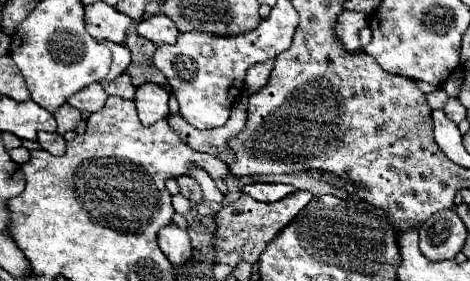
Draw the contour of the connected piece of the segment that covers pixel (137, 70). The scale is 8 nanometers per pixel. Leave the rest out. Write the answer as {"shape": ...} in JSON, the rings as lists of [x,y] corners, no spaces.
{"shape":[[[130,30],[128,38],[126,38],[126,46],[132,52],[132,64],[126,70],[132,76],[132,84],[136,88],[146,84],[146,82],[154,82],[154,84],[164,86],[166,84],[166,76],[152,62],[152,56],[156,52],[156,44],[146,40],[146,38],[142,38],[134,30]]]}

